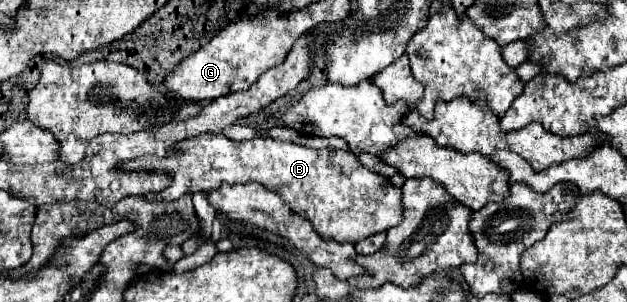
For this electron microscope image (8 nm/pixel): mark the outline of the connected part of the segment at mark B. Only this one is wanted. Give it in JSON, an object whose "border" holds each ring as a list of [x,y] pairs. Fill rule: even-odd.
{"border":[[[201,134],[197,138],[189,138],[189,140],[181,140],[181,142],[173,144],[163,158],[155,158],[155,156],[135,158],[131,162],[123,162],[119,168],[123,168],[125,172],[167,174],[171,178],[171,186],[167,186],[165,190],[155,192],[155,194],[153,192],[143,194],[147,200],[155,200],[155,202],[173,202],[173,200],[181,198],[183,194],[195,194],[195,192],[207,192],[207,190],[219,188],[223,182],[227,182],[227,184],[259,182],[265,188],[279,194],[281,200],[295,214],[309,220],[313,224],[315,232],[323,240],[355,244],[377,232],[385,232],[387,228],[397,226],[403,218],[401,190],[391,186],[385,176],[367,170],[353,152],[345,152],[345,150],[333,150],[333,148],[313,150],[313,148],[305,148],[305,146],[291,144],[291,142],[277,142],[271,138],[251,138],[251,140],[235,142],[223,134]]]}

